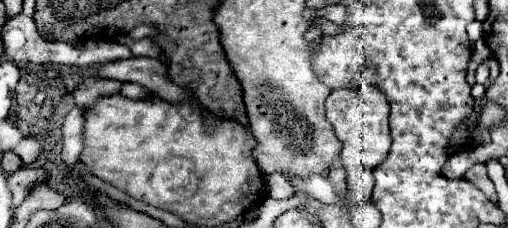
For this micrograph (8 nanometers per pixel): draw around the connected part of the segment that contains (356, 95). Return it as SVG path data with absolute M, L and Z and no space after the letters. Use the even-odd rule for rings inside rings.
M377 88L365 90L335 90L329 94L327 102L327 120L331 122L337 138L343 142L343 150L339 160L346 170L346 174L355 172L357 168L373 171L375 166L387 158L391 148L391 134L389 134L389 104L385 96Z

